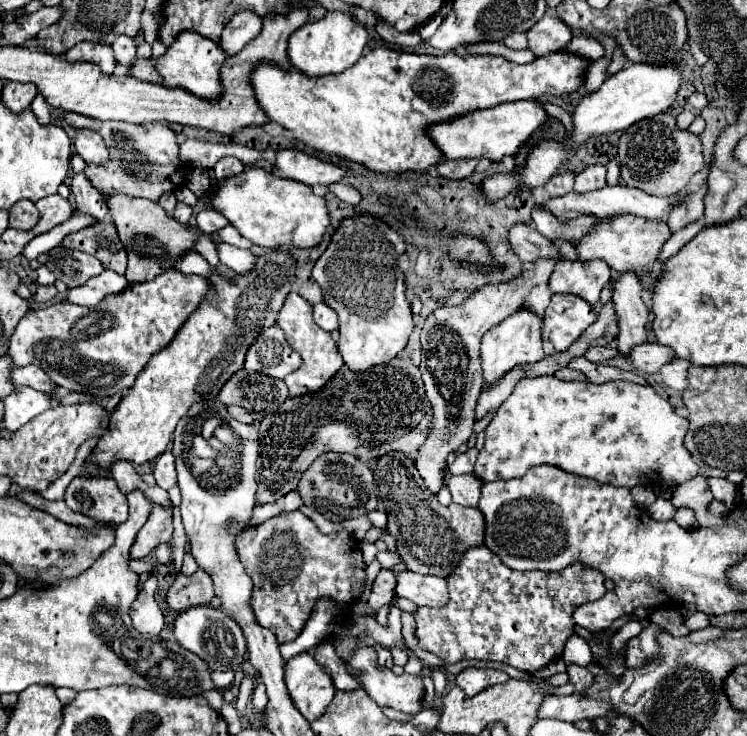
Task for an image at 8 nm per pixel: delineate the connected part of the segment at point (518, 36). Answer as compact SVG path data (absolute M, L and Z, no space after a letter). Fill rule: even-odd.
M512 33L504 39L504 45L510 47L510 49L526 49L528 43L526 43L526 35L524 33Z

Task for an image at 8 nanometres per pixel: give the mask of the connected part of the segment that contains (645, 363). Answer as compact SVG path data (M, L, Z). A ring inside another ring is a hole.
M644 343L632 349L630 361L642 373L658 373L666 363L674 359L674 351L660 343Z

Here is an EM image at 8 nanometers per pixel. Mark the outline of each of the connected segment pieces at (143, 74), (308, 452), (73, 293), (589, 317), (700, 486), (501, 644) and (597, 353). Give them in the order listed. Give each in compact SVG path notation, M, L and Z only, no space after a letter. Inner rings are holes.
M138 59L136 61L136 71L130 71L130 75L138 77L138 79L152 81L152 83L162 83L162 75L156 71L156 61L154 59L150 59L150 61Z
M392 359L364 375L356 375L352 371L344 371L344 367L336 373L336 379L320 391L316 399L308 395L308 399L286 399L276 411L266 413L260 421L260 455L256 461L258 475L258 491L256 491L256 505L272 503L292 489L298 487L302 473L324 453L350 453L356 459L370 461L378 459L392 451L402 451L408 457L416 455L416 447L424 443L424 431L432 419L428 399L424 395L424 383L420 379L420 369L412 365L410 359Z
M102 271L96 275L96 279L88 281L84 287L70 289L66 295L68 303L74 305L84 305L84 307L94 307L98 305L104 297L108 295L118 295L128 287L128 281L124 275L116 275L114 271Z
M552 295L552 303L548 305L542 321L542 337L548 339L558 351L566 351L596 321L596 317L598 315L588 301L574 295Z
M698 475L684 485L678 485L670 497L674 507L690 507L696 513L699 527L715 527L730 521L730 514L725 518L718 518L708 511L708 503L712 501L712 493L708 489L706 477Z
M484 545L468 549L460 567L446 581L450 589L448 605L442 609L420 607L414 615L420 647L436 653L446 663L462 659L500 661L528 673L536 673L562 657L564 643L572 635L574 609L606 593L604 575L584 563L572 563L556 573L520 573L506 567ZM444 615L450 617L444 619Z
M594 347L592 351L586 351L586 357L588 357L590 361L602 363L602 361L606 361L606 359L612 359L616 353L618 353L616 347Z

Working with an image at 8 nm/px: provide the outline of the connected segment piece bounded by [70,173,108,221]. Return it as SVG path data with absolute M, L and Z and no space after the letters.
M74 173L70 189L72 189L74 201L76 201L76 209L94 215L98 221L104 219L104 215L108 213L104 195L96 187L92 187L90 179L84 173Z

